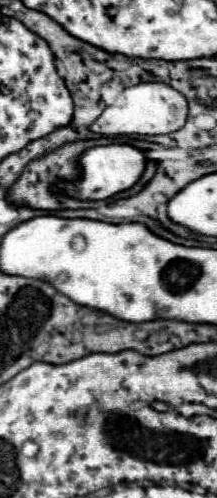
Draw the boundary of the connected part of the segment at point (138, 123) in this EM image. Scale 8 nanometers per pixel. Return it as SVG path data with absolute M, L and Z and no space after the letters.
M144 82L132 88L126 88L116 104L108 106L98 122L90 126L96 134L170 134L174 130L180 130L188 118L188 102L186 98L174 90L172 86L164 82Z

